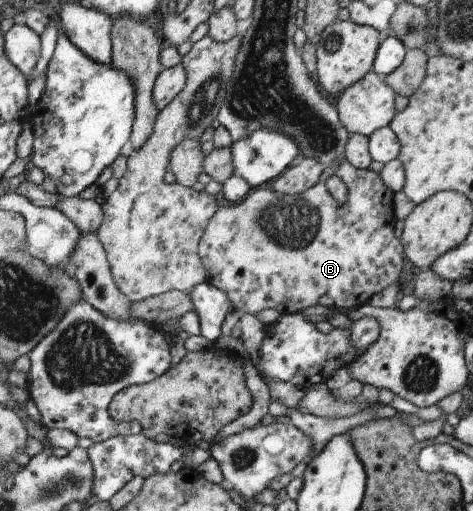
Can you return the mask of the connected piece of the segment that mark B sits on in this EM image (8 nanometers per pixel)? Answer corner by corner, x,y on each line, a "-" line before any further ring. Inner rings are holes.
341,155
335,167
332,166
332,164
331,166
327,165
324,167
321,176
319,176
319,180
317,180
311,188
303,192
288,195
277,194
277,192
273,192
271,188
257,188
257,190
249,192
249,194
239,202
231,204
222,201
219,203
217,210
215,210
215,214
209,219
209,224
205,227
203,236
201,236
198,244
197,254
205,270
206,281
225,294
233,309
252,315
257,314
259,310
265,310
265,308
273,308
273,310
276,310
280,315
293,315
294,313
301,312
301,310
305,310
305,308
309,308
309,306
316,305
343,312
357,308
367,303
373,294
379,292
385,288
385,286
393,283
397,284
399,276
401,276
403,252
400,241
393,237
395,218
392,200
393,192
389,186
383,184
383,180
379,178
379,172
372,172
368,169
356,169
-
329,176
338,176
341,182
345,184
347,191
346,202
342,205
338,205
335,200
333,200
331,194
329,194
325,187
325,180
327,180

